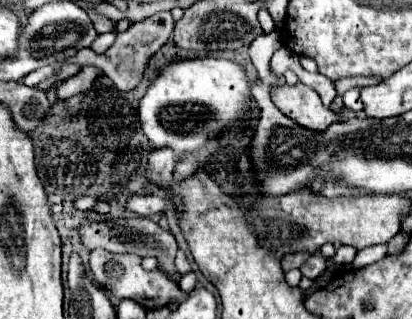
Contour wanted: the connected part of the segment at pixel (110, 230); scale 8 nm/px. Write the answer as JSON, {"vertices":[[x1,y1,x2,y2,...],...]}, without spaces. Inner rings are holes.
{"vertices":[[118,218,118,220,100,220,100,222,84,220,80,226,80,240,88,250,104,248,110,252,134,252,138,256,158,256,160,260,158,270,162,270,166,276,178,282,178,272,174,268,174,256,178,248,176,240,170,232,162,230,158,224,154,224,148,218]]}

